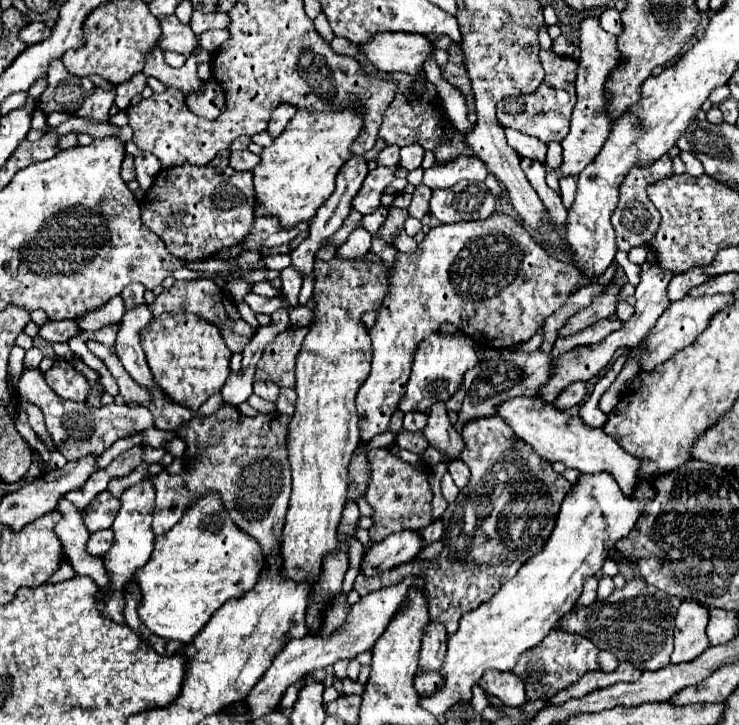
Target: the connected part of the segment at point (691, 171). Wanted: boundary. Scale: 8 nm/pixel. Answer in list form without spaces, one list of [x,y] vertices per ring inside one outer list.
[[[682,151],[680,158],[685,164],[686,172],[692,177],[699,177],[704,174],[704,167],[696,156],[690,151]]]

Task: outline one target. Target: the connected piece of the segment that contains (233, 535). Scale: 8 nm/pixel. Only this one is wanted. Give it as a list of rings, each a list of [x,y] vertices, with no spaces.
[[[204,495],[184,511],[184,517],[170,531],[154,539],[150,561],[134,571],[132,581],[142,593],[140,621],[164,639],[190,643],[214,611],[256,585],[262,567],[260,545],[232,523],[218,495]]]

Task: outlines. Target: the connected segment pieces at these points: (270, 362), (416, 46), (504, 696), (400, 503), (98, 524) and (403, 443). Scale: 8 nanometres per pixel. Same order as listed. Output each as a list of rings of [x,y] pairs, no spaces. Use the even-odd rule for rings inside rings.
[[[288,327],[272,343],[268,343],[262,359],[256,365],[254,381],[274,381],[276,385],[294,387],[296,355],[300,353],[306,333],[308,327]]]
[[[382,33],[374,35],[368,43],[358,45],[360,53],[380,71],[410,73],[416,75],[422,63],[432,55],[432,43],[426,35],[412,33]]]
[[[486,671],[484,679],[480,679],[480,687],[498,699],[502,699],[508,707],[520,707],[526,703],[524,695],[524,683],[514,673],[502,673],[502,671]]]
[[[370,449],[368,451],[368,461],[370,461],[370,469],[372,469],[372,481],[370,487],[366,491],[366,501],[372,505],[374,509],[374,527],[370,529],[372,541],[382,541],[392,533],[400,533],[400,531],[418,531],[426,525],[432,523],[430,515],[432,515],[432,491],[428,487],[428,473],[424,467],[414,467],[406,461],[402,461],[400,457],[392,455],[388,449]]]
[[[108,491],[98,493],[90,505],[86,507],[86,515],[84,515],[84,525],[90,533],[102,531],[102,529],[110,529],[112,527],[112,519],[116,517],[120,509],[120,499],[112,497]]]
[[[400,431],[398,435],[396,435],[396,443],[402,447],[402,449],[408,449],[408,451],[414,451],[414,453],[424,453],[426,451],[426,447],[428,447],[428,441],[424,439],[424,433],[420,433],[420,431],[414,431],[414,433],[410,433],[410,431]]]

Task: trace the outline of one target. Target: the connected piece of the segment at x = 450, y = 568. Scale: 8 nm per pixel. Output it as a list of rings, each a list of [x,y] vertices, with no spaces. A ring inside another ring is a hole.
[[[498,415],[466,423],[462,439],[466,449],[460,459],[468,465],[472,477],[442,515],[444,527],[456,529],[456,533],[450,533],[450,553],[444,549],[440,561],[410,561],[374,577],[360,573],[354,581],[354,589],[364,597],[378,587],[400,583],[406,575],[422,575],[426,579],[426,595],[434,599],[434,605],[428,605],[430,619],[444,623],[450,635],[466,611],[476,609],[496,595],[496,591],[544,547],[556,523],[560,503],[572,489],[572,485],[556,473],[546,459],[540,459],[528,443],[518,439]]]

